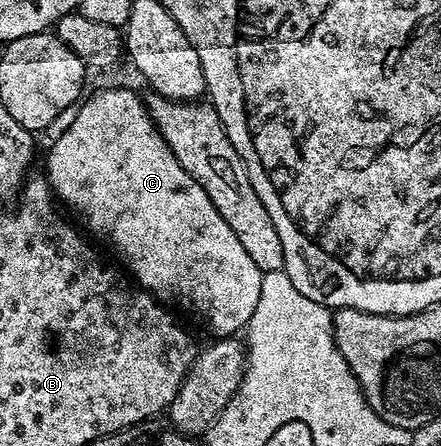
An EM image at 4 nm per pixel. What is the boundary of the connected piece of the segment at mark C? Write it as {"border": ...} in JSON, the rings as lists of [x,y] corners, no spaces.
{"border":[[[107,88],[89,96],[79,104],[73,126],[54,140],[47,152],[45,175],[51,191],[87,223],[88,233],[96,232],[115,247],[130,279],[156,300],[168,306],[180,304],[192,308],[207,319],[216,337],[231,338],[242,333],[261,298],[264,273],[257,262],[237,242],[237,234],[229,230],[229,222],[217,214],[217,206],[209,202],[209,194],[173,158],[173,150],[161,138],[141,96],[139,100],[138,94],[127,88]]]}

